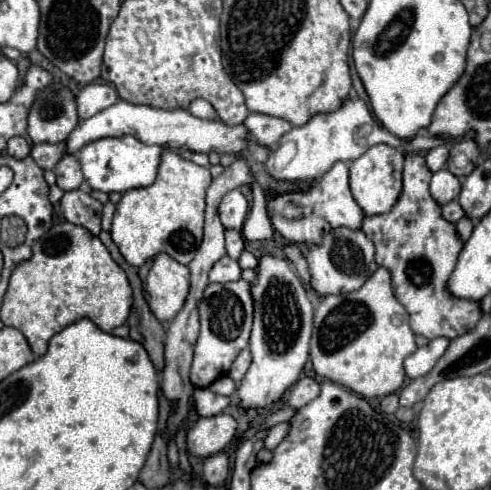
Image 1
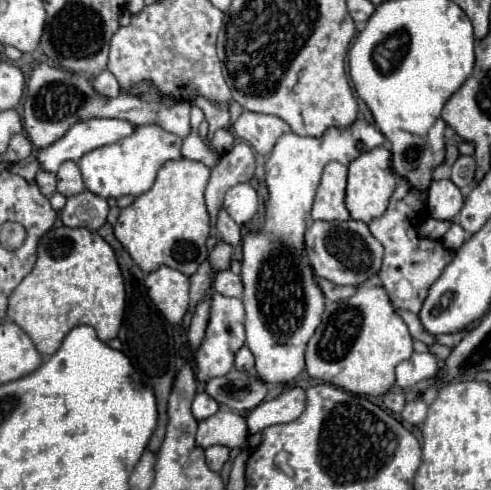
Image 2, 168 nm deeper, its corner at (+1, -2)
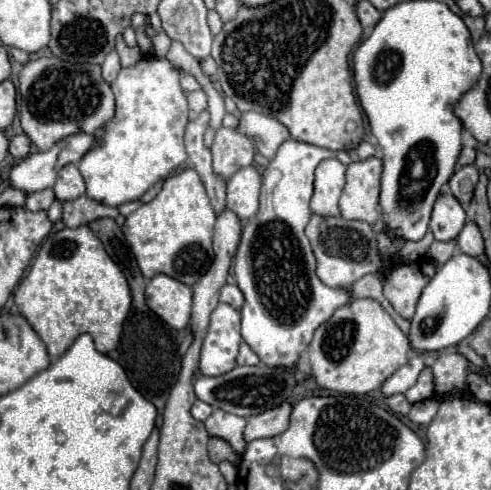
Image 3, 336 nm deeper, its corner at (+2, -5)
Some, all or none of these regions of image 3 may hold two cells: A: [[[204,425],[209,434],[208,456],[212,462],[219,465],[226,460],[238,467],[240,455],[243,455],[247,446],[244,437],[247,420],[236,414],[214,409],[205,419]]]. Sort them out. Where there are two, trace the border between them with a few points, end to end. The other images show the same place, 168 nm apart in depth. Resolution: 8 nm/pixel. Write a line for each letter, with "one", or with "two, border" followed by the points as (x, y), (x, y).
A: two, border (209, 437), (221, 437), (239, 455)

